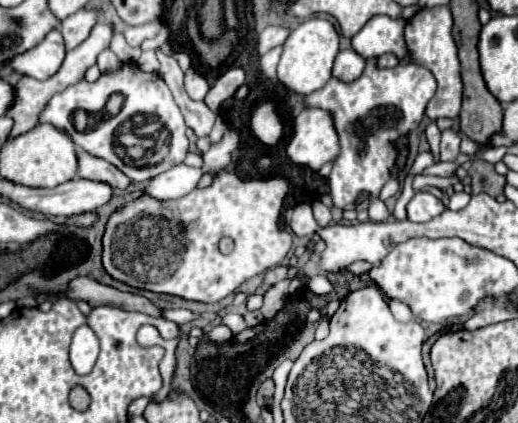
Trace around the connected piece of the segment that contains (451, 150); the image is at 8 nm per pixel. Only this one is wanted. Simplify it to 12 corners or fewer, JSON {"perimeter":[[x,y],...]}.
{"perimeter":[[455,128],[441,132],[441,160],[455,160],[461,134]]}

